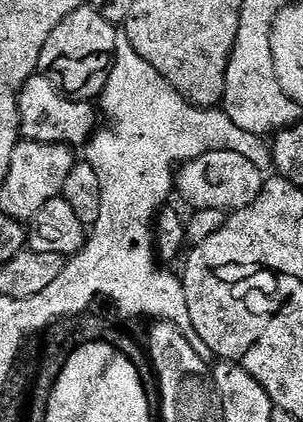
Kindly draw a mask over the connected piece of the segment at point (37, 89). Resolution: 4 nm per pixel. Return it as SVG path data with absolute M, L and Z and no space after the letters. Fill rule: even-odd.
M39 73L31 75L18 89L18 102L20 133L29 143L64 143L67 147L79 149L83 148L98 130L98 111L91 102L63 95Z

